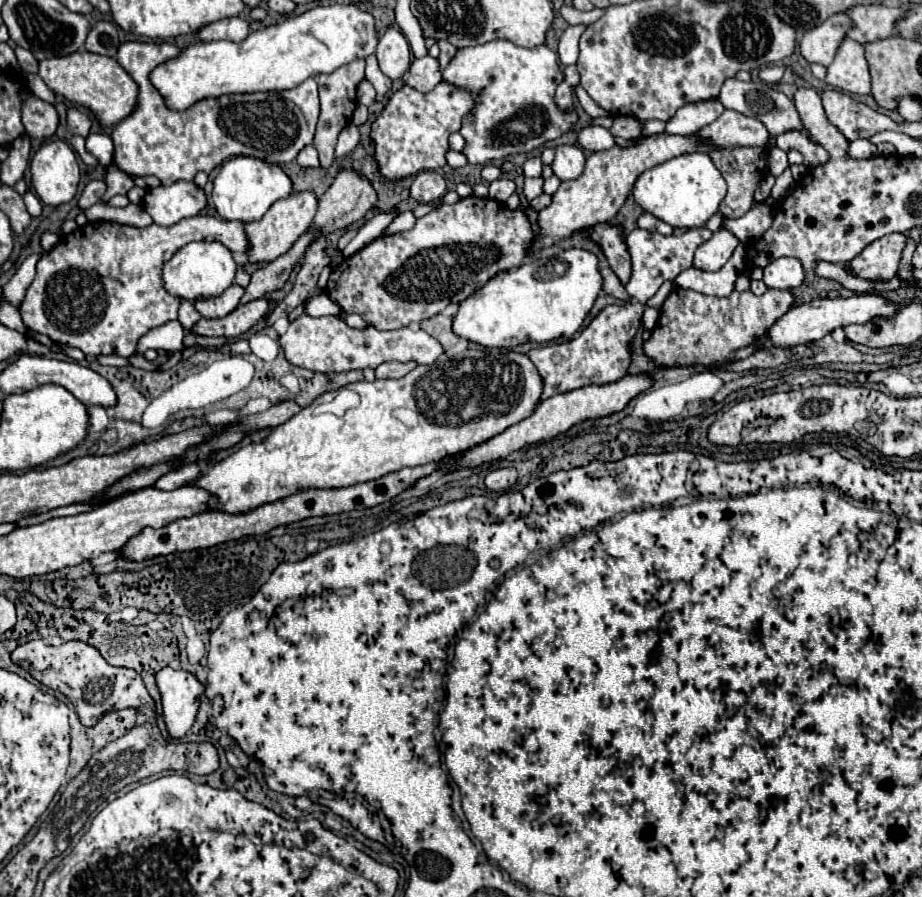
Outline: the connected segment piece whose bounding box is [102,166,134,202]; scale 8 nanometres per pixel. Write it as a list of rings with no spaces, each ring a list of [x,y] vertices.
[[[114,166],[108,168],[104,180],[106,180],[108,188],[106,188],[106,192],[104,192],[102,202],[108,202],[108,200],[110,200],[112,196],[116,196],[116,194],[128,194],[128,192],[132,190],[132,186],[134,186],[132,178],[130,178],[126,172],[120,172],[120,170],[114,168]]]

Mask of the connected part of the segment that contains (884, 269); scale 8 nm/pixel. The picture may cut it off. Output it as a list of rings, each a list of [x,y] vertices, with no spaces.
[[[890,234],[880,240],[874,240],[862,250],[862,254],[858,254],[850,262],[850,268],[856,276],[864,280],[888,282],[896,276],[904,246],[906,246],[904,234]]]

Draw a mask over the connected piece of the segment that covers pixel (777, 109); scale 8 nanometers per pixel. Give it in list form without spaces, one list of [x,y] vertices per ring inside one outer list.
[[[730,78],[724,82],[718,100],[724,104],[724,108],[730,108],[730,110],[736,110],[744,116],[752,116],[752,118],[760,120],[772,136],[780,136],[784,132],[798,130],[808,138],[808,132],[802,124],[802,118],[794,108],[794,102],[788,100],[782,92],[770,88],[766,82],[740,82],[738,78]]]

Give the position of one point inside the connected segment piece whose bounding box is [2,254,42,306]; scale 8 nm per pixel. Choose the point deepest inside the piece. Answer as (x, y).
(14, 291)

